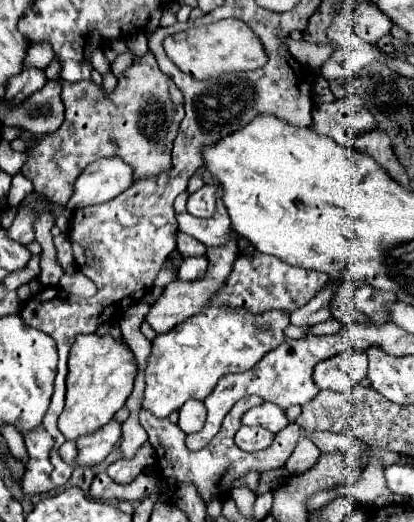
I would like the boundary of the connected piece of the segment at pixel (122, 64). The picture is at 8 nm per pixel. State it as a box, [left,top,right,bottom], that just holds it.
[111,50,133,79]

